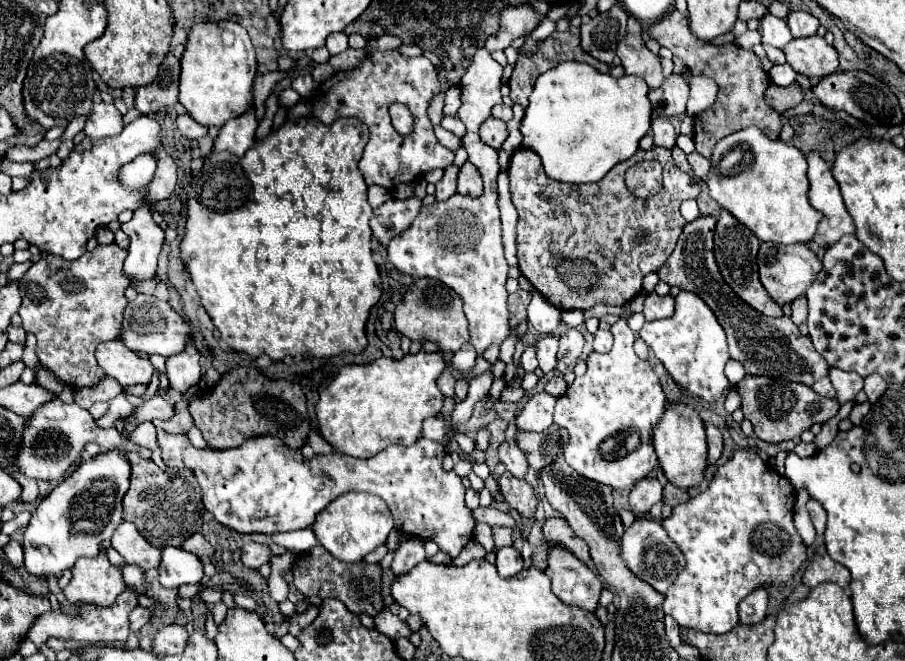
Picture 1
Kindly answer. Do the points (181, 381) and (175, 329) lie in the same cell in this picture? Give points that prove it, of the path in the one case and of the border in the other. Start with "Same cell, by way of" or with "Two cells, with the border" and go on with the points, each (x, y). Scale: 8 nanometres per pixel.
Two cells, with the border (167, 359), (170, 356), (175, 356), (176, 354), (183, 352), (189, 343), (194, 343)

